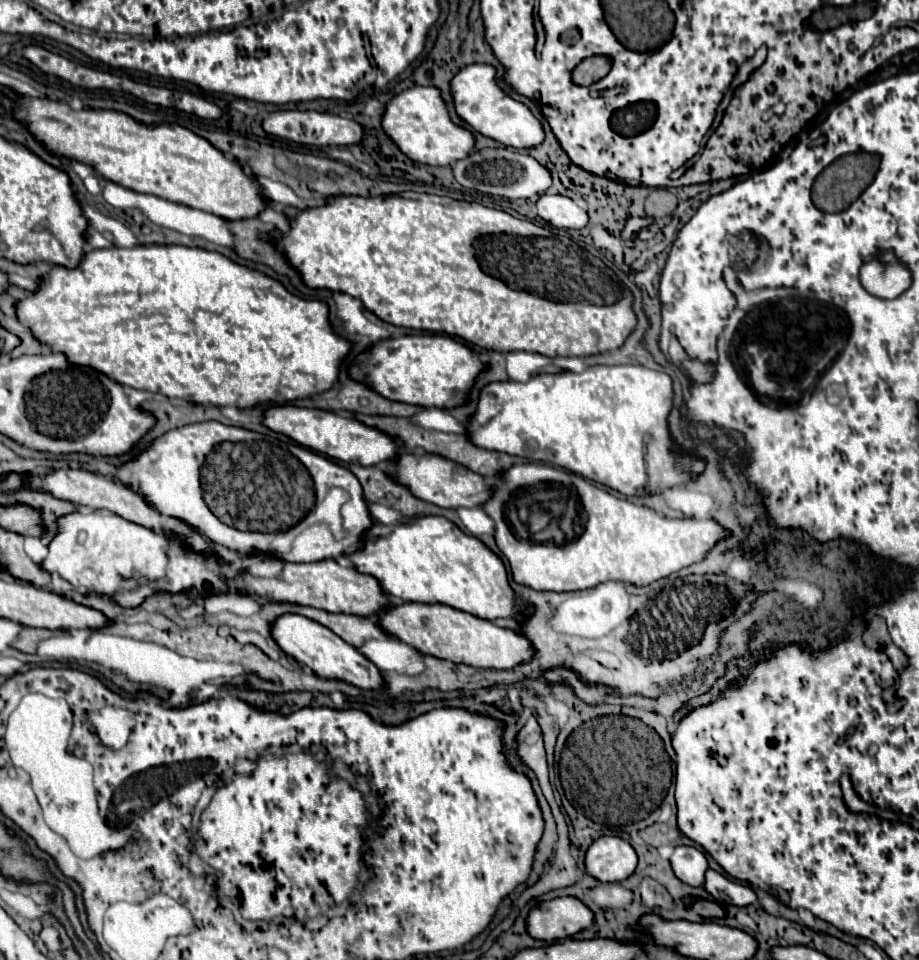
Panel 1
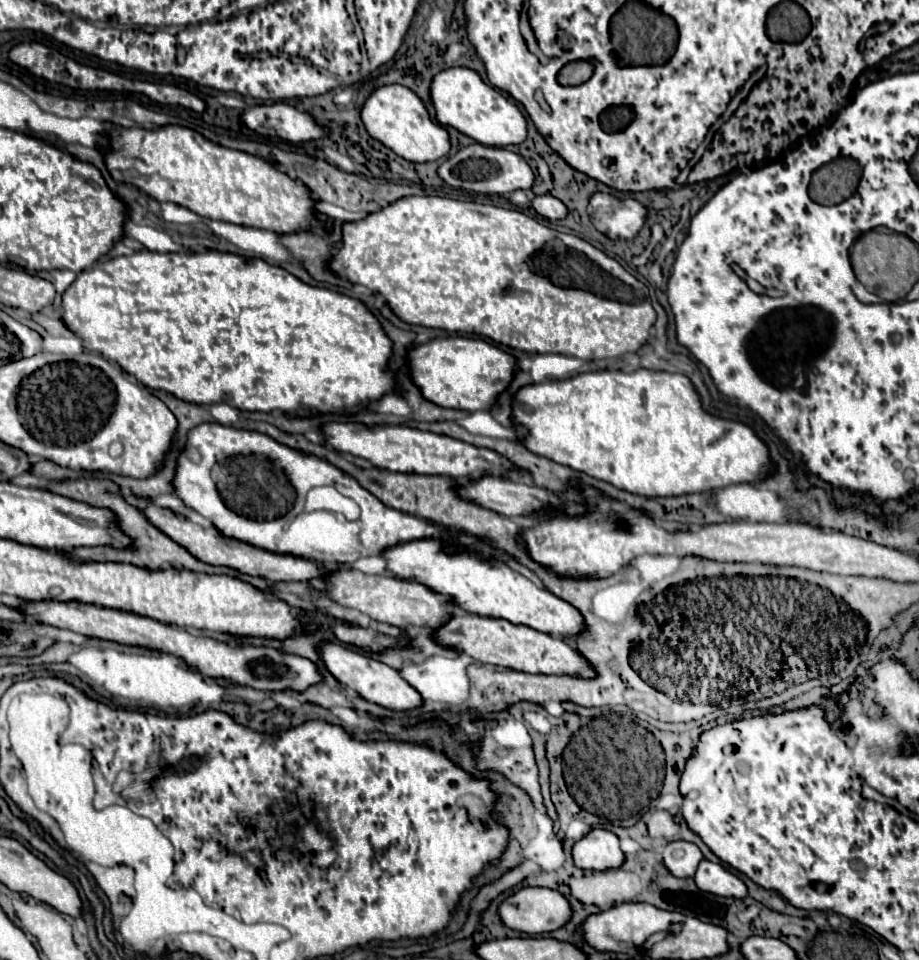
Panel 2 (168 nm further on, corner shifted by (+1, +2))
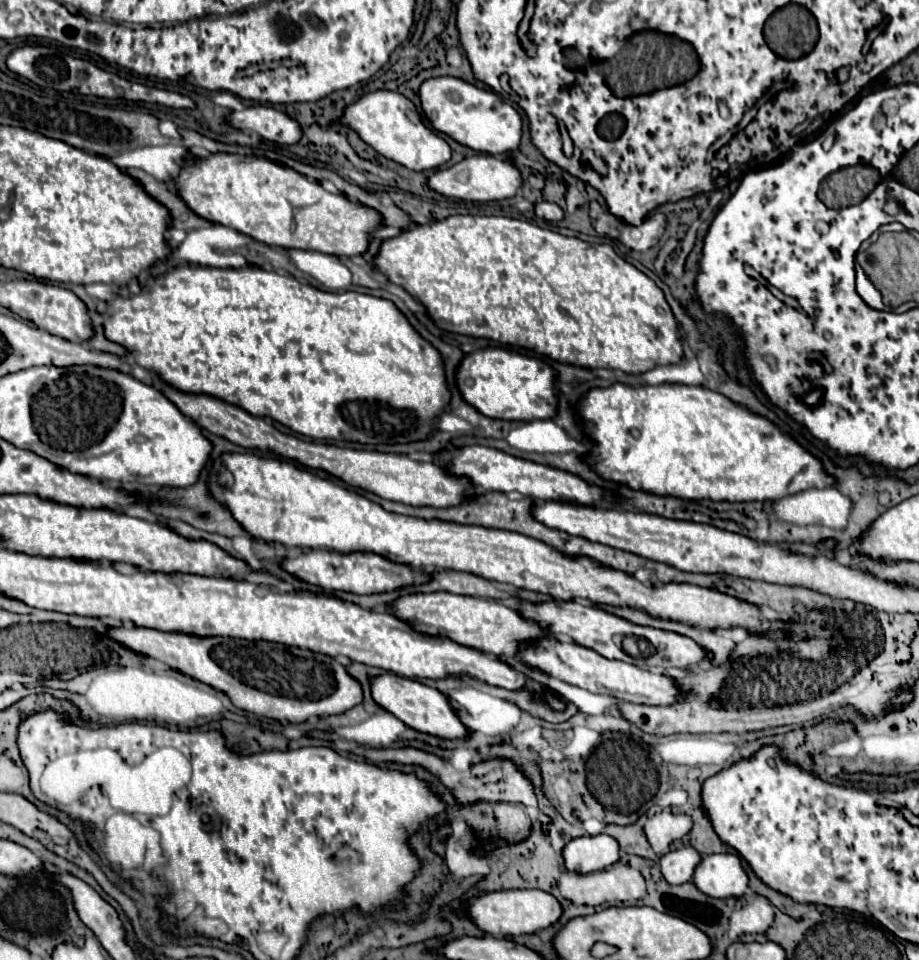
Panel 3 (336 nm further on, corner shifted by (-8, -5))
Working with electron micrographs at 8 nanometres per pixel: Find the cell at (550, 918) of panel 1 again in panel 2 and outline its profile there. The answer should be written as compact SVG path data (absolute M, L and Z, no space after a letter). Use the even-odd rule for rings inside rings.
M523 887L499 907L499 915L509 929L529 935L541 935L561 929L571 919L571 905L567 905L567 899L559 891L543 887Z

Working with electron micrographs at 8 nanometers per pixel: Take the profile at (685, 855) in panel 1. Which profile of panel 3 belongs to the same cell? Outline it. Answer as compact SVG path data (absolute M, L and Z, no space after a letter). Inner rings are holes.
M692 846L678 848L660 858L660 872L670 884L684 884L692 880L692 874L698 862L700 862L698 850L694 850Z

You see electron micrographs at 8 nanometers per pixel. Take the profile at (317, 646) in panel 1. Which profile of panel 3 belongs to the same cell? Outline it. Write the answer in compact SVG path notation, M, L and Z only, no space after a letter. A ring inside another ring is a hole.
M396 674L378 676L372 682L372 696L384 710L392 712L406 726L410 726L418 732L432 734L432 736L444 738L444 740L456 740L456 738L468 738L470 736L470 730L460 722L456 712L452 712L448 698L442 692L438 692L436 688L430 688L418 680L396 676Z

